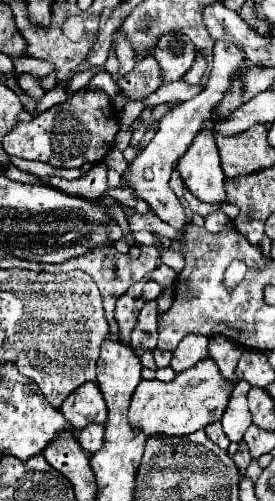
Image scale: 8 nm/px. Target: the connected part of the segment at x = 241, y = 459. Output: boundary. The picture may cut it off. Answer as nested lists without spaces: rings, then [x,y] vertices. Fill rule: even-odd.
[[[240,442],[240,444],[238,444],[238,452],[236,452],[232,458],[234,458],[236,466],[240,468],[240,472],[242,472],[242,476],[244,476],[244,472],[246,472],[246,466],[248,466],[248,464],[250,464],[250,460],[252,460],[248,446],[244,446],[244,442]]]

